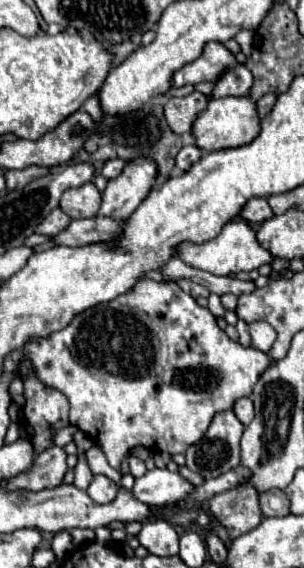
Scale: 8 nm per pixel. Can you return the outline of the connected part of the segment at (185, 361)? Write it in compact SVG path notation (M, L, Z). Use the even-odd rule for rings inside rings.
M140 279L134 289L130 289L128 293L108 301L108 303L102 303L102 305L96 305L96 307L90 307L82 313L78 313L64 329L48 335L48 337L34 337L32 341L28 341L24 347L22 347L22 353L24 357L32 363L34 367L34 373L36 377L48 385L48 387L54 387L58 389L62 395L66 395L68 403L70 403L70 425L74 425L76 429L84 431L84 421L92 421L94 429L92 433L96 431L96 443L98 443L98 433L100 433L100 447L108 459L108 463L114 467L114 469L120 469L120 461L122 457L132 451L134 447L142 445L146 449L150 449L152 453L156 451L166 451L170 455L174 453L184 453L190 445L194 445L198 439L202 439L202 435L208 431L210 423L212 423L212 417L216 413L222 413L222 411L228 411L232 409L232 405L240 399L240 397L248 397L252 393L252 387L254 383L258 381L258 377L270 367L274 365L274 361L270 359L268 353L256 349L256 347L244 347L240 345L238 341L230 339L218 325L216 325L216 317L206 309L206 307L200 307L198 301L190 295L190 293L184 293L174 281L170 283L156 283L152 279Z

